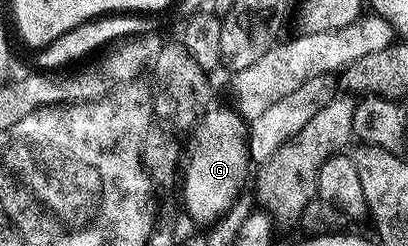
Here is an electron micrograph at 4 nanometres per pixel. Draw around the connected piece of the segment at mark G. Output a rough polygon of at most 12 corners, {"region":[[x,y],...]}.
{"region":[[209,108],[194,130],[184,209],[211,227],[241,196],[248,127]]}

